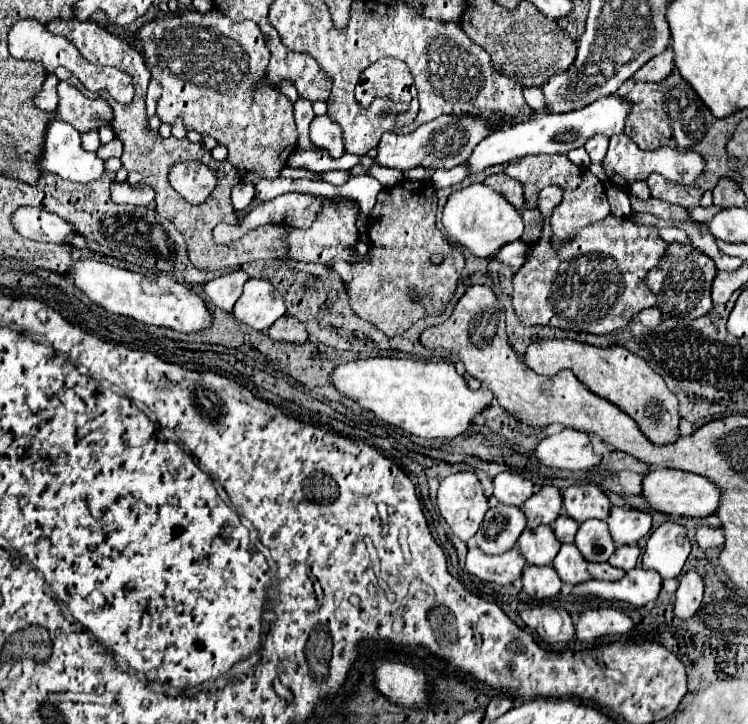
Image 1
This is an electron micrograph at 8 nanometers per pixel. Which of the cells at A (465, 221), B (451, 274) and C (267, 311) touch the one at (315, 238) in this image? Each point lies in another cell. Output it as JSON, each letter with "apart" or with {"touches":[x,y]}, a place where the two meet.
{"A":"apart","B":{"touches":[361,260]},"C":"apart"}

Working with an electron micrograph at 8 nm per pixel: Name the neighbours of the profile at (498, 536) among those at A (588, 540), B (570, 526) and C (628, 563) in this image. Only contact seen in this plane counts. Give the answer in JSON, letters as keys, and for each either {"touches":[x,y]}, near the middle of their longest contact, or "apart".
{"A":"apart","B":"apart","C":"apart"}

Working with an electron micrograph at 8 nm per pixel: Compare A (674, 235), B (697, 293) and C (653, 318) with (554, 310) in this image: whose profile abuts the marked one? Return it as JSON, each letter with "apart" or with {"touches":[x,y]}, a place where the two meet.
{"A":{"touches":[661,237]},"B":{"touches":[648,271]},"C":{"touches":[643,309]}}

